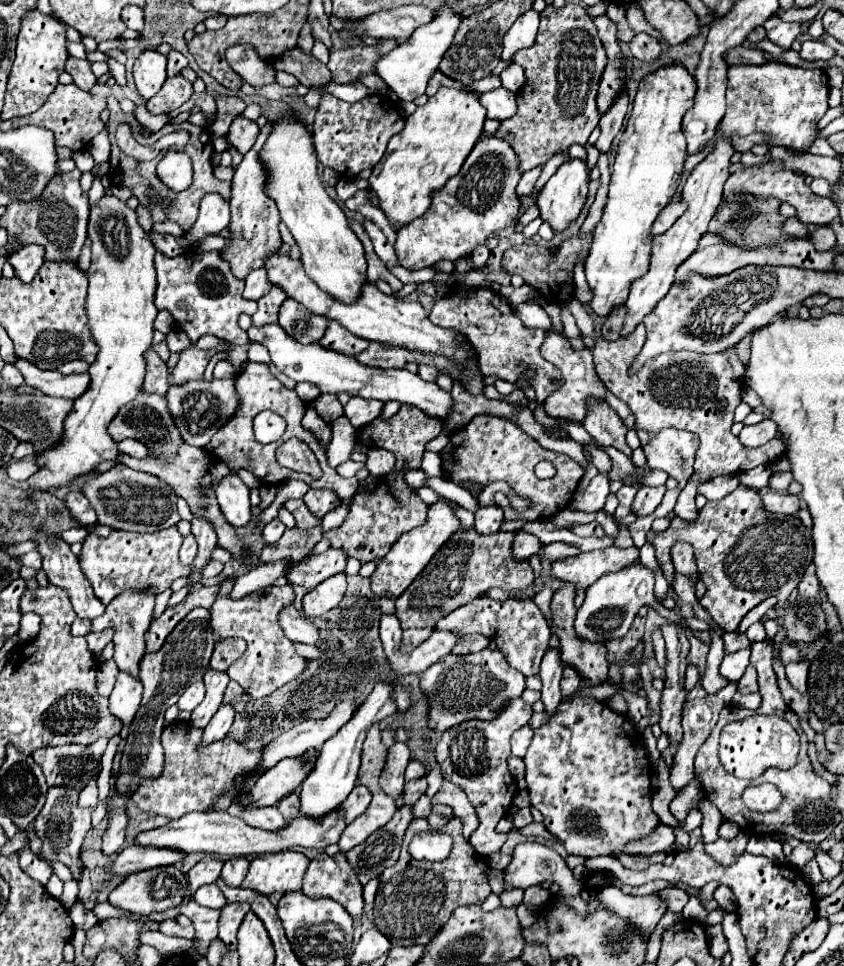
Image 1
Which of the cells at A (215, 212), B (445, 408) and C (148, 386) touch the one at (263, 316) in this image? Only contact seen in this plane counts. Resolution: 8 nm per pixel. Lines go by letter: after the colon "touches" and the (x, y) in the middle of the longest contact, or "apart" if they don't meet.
A: apart
B: touches (264, 325)
C: apart

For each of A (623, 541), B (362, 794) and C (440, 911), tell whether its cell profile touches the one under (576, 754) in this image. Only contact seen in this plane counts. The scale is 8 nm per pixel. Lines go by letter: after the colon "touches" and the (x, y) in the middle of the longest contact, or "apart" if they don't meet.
A: apart
B: apart
C: apart

